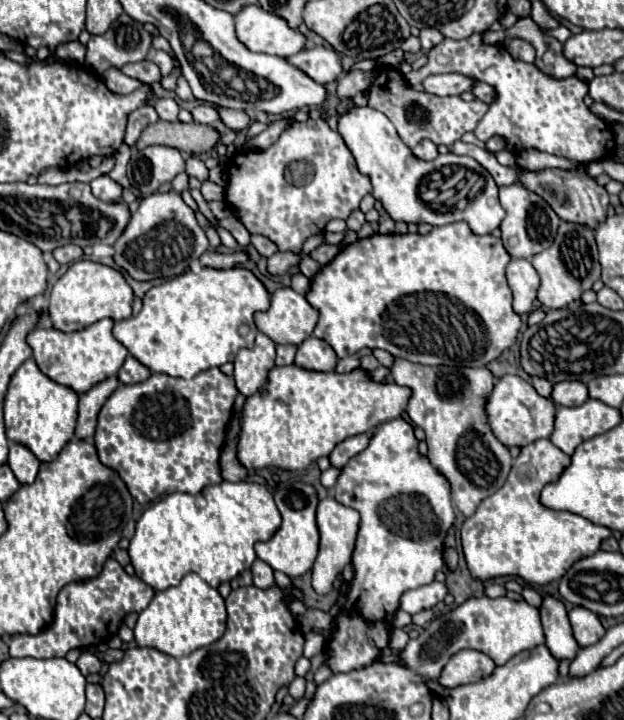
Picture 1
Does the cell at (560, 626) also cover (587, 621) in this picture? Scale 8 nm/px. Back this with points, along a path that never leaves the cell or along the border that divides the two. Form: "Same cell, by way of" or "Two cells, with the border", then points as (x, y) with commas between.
Two cells, with the border (567, 612), (568, 618), (570, 619), (570, 624), (572, 625), (574, 638), (576, 638), (576, 642), (581, 647)

